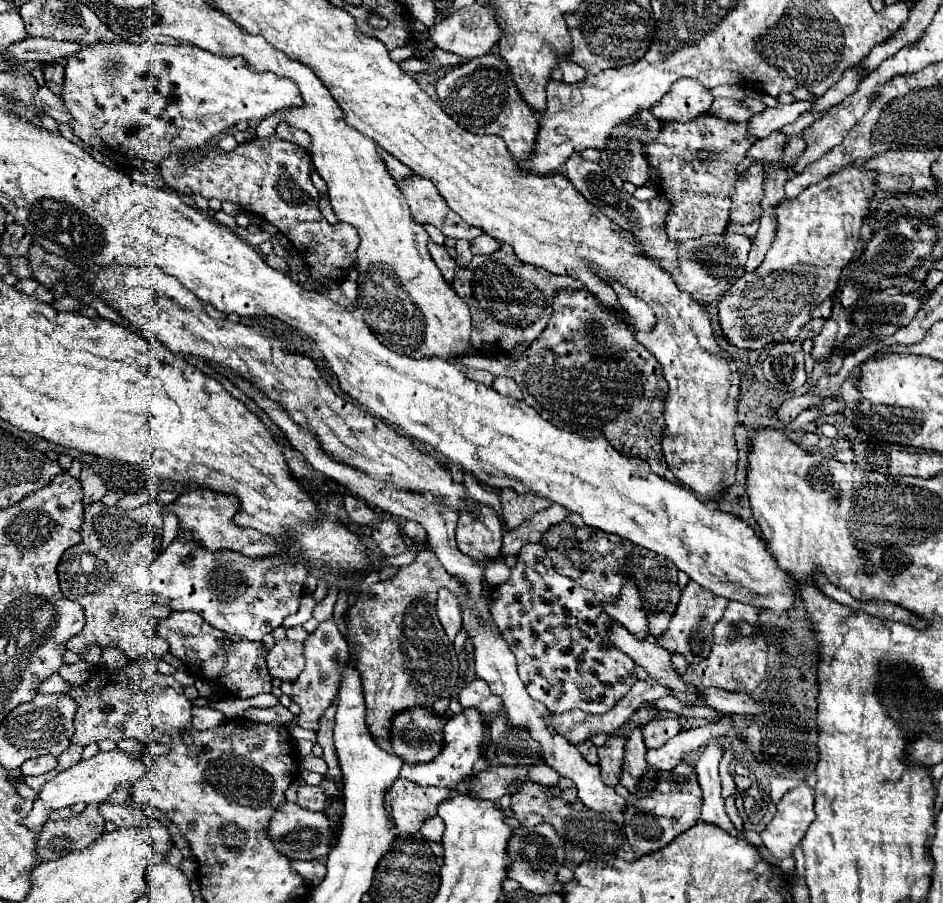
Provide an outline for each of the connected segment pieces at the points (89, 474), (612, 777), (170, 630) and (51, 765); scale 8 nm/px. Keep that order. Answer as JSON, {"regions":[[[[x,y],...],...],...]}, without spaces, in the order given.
{"regions":[[[[88,466],[82,468],[80,484],[82,484],[82,490],[84,490],[84,500],[82,500],[84,508],[90,506],[92,502],[98,502],[106,494],[106,486],[104,486],[102,478],[98,474],[94,474],[94,470],[88,468]]],[[[610,734],[608,740],[598,748],[602,780],[612,788],[620,782],[624,752],[626,752],[626,734]]],[[[172,612],[154,626],[158,636],[168,640],[170,652],[186,664],[196,678],[220,686],[224,692],[238,698],[252,698],[262,692],[272,692],[272,676],[266,668],[266,648],[260,642],[250,644],[248,640],[234,640],[226,636],[226,632],[218,632],[206,624],[194,612]]],[[[46,754],[46,756],[38,756],[38,758],[32,758],[32,760],[26,760],[22,766],[20,766],[20,772],[24,776],[30,776],[30,774],[46,774],[50,770],[56,768],[56,756],[52,754]]]]}

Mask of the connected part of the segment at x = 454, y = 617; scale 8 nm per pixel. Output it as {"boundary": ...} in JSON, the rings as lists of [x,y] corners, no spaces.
{"boundary":[[[446,588],[438,590],[436,610],[438,610],[438,618],[440,618],[442,626],[444,626],[450,642],[454,642],[456,634],[462,628],[462,612],[460,612],[460,606],[458,606],[458,598]]]}

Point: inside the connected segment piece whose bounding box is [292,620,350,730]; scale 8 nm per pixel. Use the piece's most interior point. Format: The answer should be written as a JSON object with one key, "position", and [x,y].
{"position":[326,651]}

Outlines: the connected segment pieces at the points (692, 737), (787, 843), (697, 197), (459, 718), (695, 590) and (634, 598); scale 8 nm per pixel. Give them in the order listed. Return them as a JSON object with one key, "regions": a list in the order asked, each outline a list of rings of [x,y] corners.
{"regions":[[[[728,716],[720,718],[714,724],[708,726],[700,726],[700,728],[692,728],[692,730],[682,730],[678,736],[674,736],[672,740],[668,740],[662,748],[658,750],[648,750],[648,762],[650,766],[670,772],[674,770],[678,764],[684,762],[684,758],[700,748],[702,744],[708,744],[710,740],[714,740],[716,736],[722,736],[728,732],[728,728],[732,726],[732,720]]],[[[806,784],[792,788],[788,794],[782,796],[772,822],[760,834],[764,846],[780,860],[790,858],[814,818],[816,814],[812,788]]],[[[708,112],[690,122],[662,122],[660,134],[646,144],[644,156],[648,164],[658,168],[660,190],[670,200],[666,234],[672,240],[724,234],[730,214],[730,188],[738,180],[736,168],[756,140],[748,134],[748,122],[722,120]]],[[[470,708],[462,710],[460,714],[448,718],[448,722],[442,728],[442,734],[444,734],[442,752],[430,762],[416,762],[416,764],[406,762],[400,770],[400,776],[418,786],[454,788],[454,784],[464,780],[464,776],[472,774],[474,762],[480,758],[480,744],[484,740],[484,730],[486,730],[486,722],[482,720],[482,716],[478,716],[478,712],[474,712]]],[[[688,582],[686,590],[680,596],[676,612],[670,620],[670,626],[662,632],[662,636],[656,638],[656,644],[668,650],[670,654],[676,654],[676,652],[682,654],[688,664],[700,664],[712,648],[712,628],[724,616],[726,606],[728,606],[726,598],[714,596],[712,592],[706,592],[702,586]]],[[[630,578],[622,586],[622,592],[620,592],[618,600],[614,604],[604,604],[604,610],[614,622],[622,624],[638,640],[648,640],[650,638],[646,610],[642,606],[638,586]]]]}

